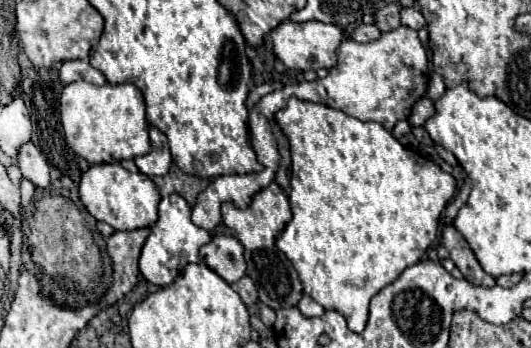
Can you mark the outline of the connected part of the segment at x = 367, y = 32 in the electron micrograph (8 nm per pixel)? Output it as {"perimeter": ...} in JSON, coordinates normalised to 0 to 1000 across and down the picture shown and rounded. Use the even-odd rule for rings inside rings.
{"perimeter":[[[678,66],[670,83],[659,89],[659,112],[674,118],[674,124],[693,124],[693,118],[704,118],[712,112],[712,78],[708,72],[689,72],[689,66]]]}

